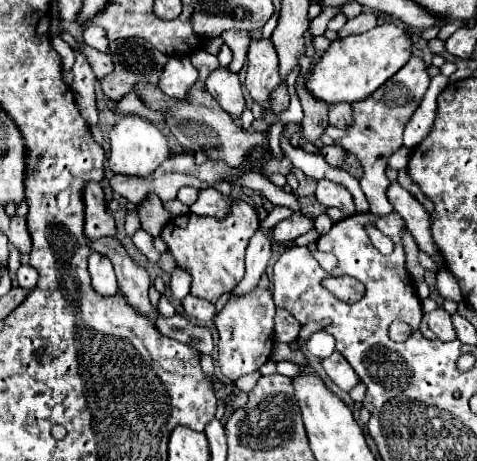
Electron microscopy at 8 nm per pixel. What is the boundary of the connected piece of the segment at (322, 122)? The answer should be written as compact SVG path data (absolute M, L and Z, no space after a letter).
M304 77L298 85L298 97L304 109L304 119L302 119L302 139L308 143L314 143L320 139L320 135L328 127L328 107L326 103L318 103L318 99L310 99L306 91L302 91Z

